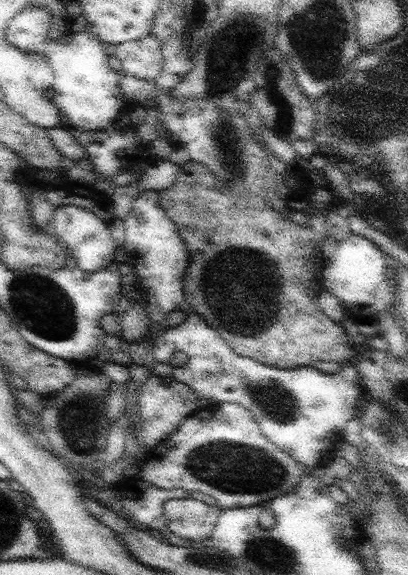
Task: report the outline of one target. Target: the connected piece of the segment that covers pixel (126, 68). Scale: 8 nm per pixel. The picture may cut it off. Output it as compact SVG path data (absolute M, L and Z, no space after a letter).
M154 35L138 39L134 42L125 42L116 46L114 62L121 74L134 75L146 81L158 79L164 65L164 56L161 50L160 40Z

